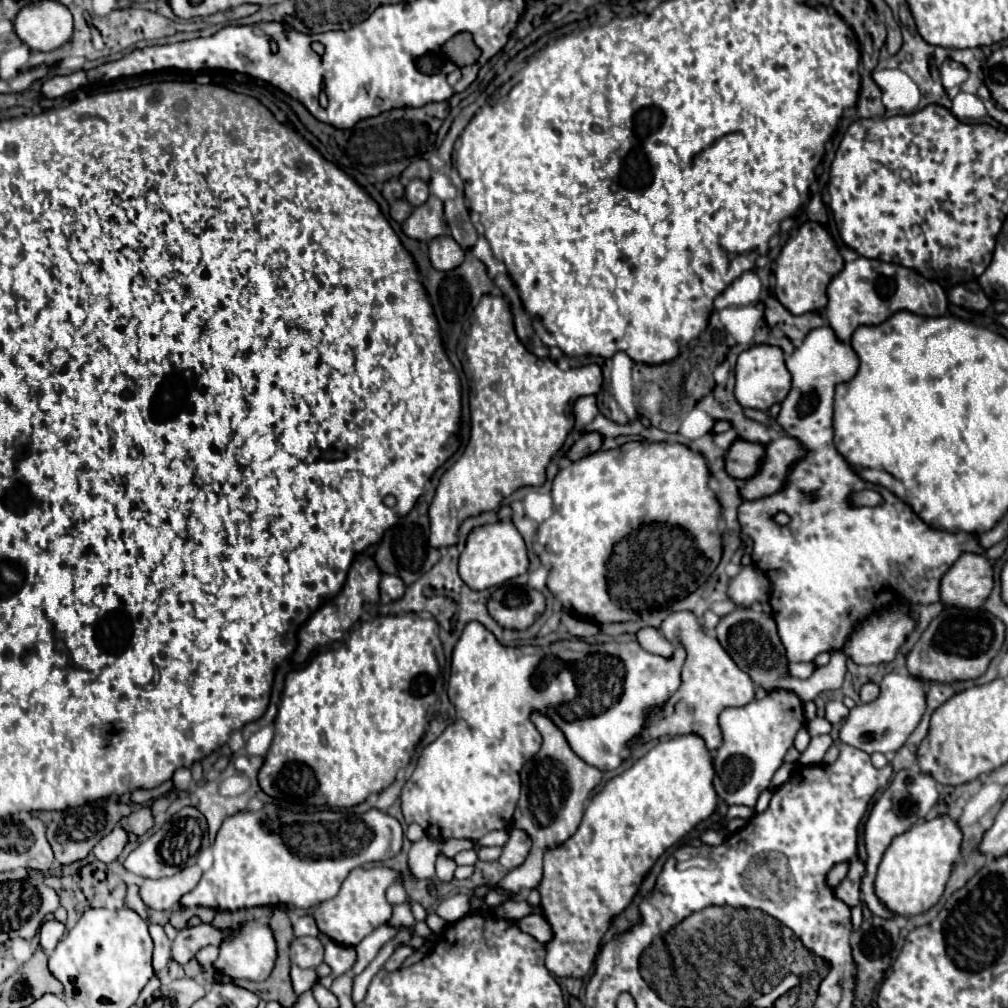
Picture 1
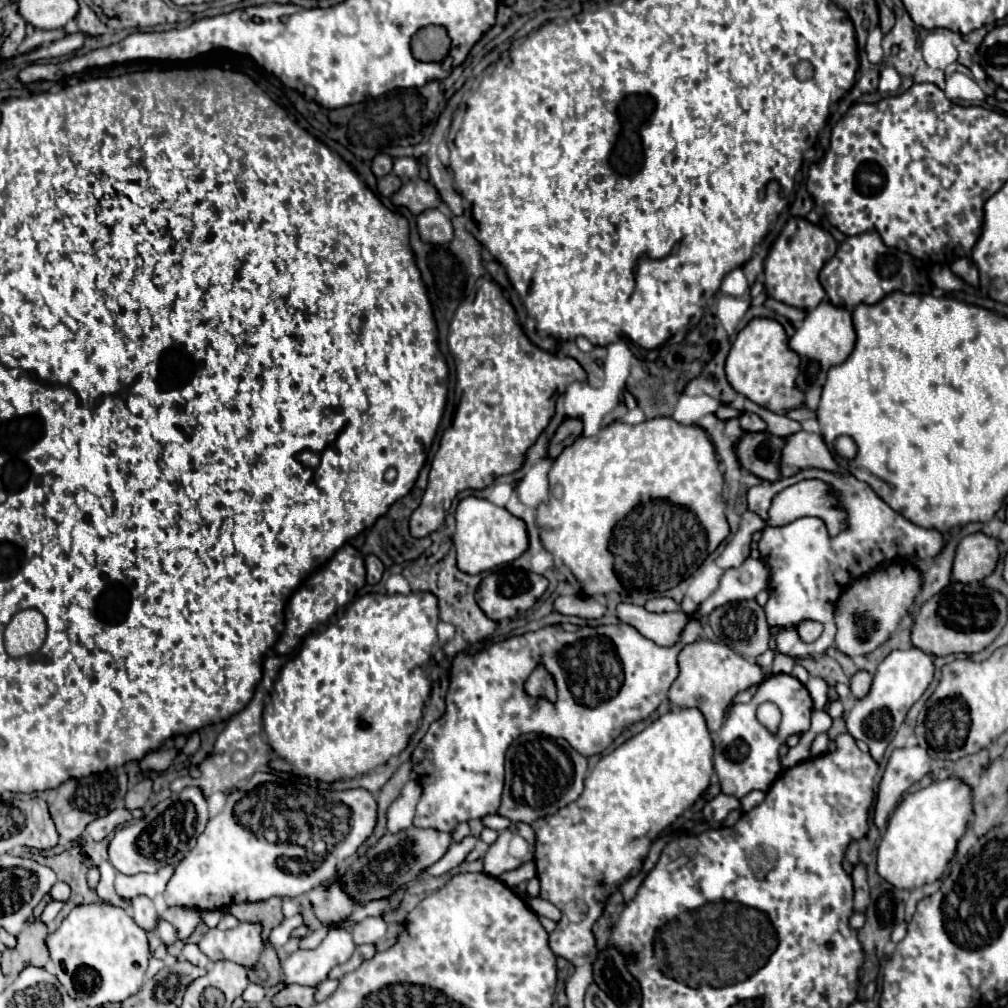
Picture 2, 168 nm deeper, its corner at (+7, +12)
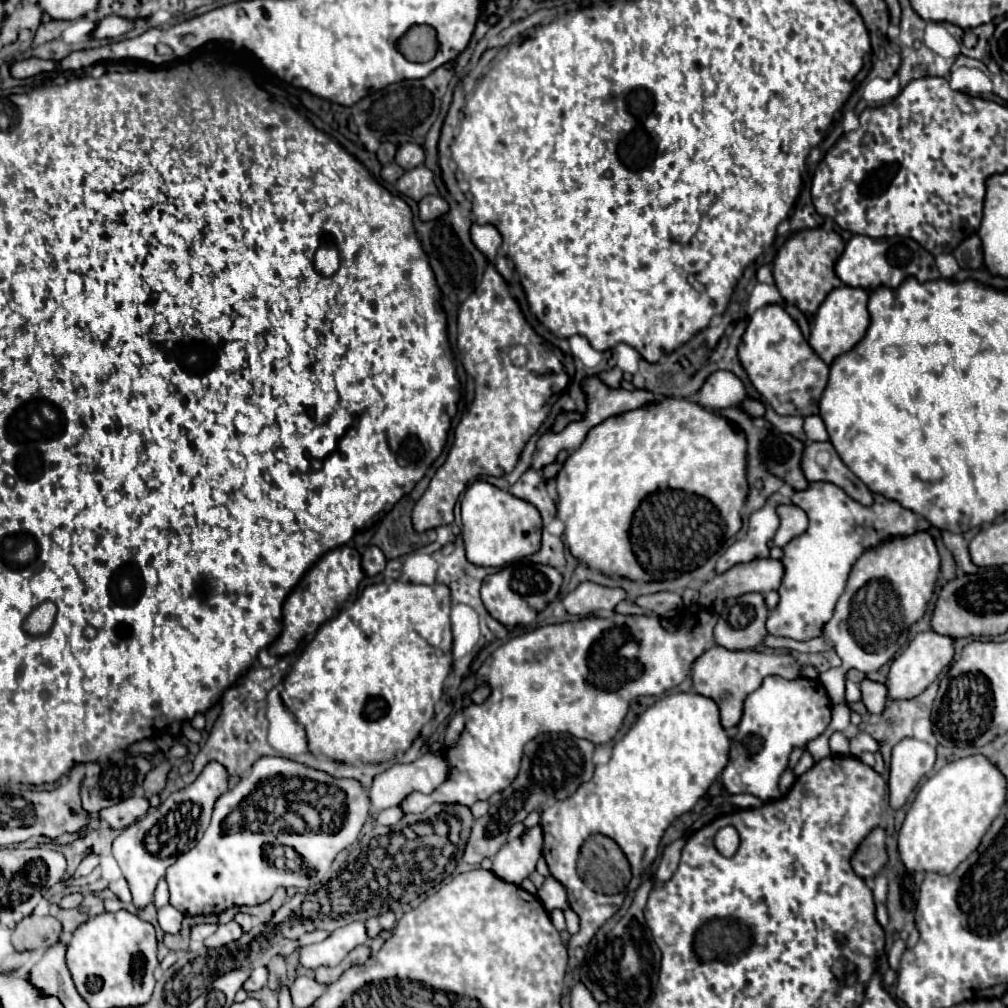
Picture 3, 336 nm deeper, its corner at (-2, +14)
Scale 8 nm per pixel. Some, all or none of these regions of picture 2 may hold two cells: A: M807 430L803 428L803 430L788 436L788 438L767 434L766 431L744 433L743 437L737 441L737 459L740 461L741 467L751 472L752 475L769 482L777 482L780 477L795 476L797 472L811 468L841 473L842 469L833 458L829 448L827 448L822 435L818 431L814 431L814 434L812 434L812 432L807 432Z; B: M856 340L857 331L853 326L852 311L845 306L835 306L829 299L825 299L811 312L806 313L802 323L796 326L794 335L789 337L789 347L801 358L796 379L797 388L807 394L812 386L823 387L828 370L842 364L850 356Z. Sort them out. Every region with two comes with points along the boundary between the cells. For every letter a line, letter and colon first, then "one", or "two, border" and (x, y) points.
A: two, border (785, 438), (779, 464), (781, 476)
B: one

